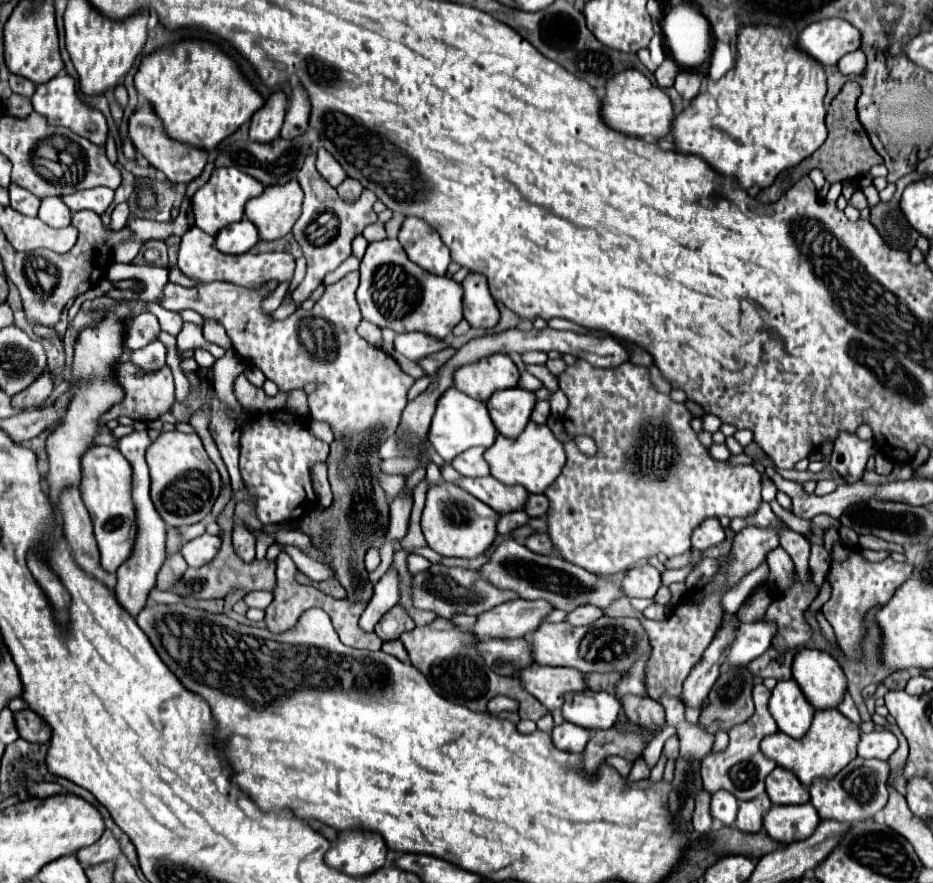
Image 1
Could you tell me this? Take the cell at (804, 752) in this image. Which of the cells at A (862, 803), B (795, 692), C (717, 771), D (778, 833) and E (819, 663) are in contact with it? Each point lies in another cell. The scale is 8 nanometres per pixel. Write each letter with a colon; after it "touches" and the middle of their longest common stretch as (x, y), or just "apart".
A: touches (831, 776)
B: touches (803, 734)
C: touches (764, 753)
D: apart
E: touches (826, 708)

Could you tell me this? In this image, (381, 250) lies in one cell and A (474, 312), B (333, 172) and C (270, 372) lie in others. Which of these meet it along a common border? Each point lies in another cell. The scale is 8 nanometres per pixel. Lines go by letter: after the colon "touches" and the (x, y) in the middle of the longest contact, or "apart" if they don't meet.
A: touches (462, 300)
B: apart
C: touches (355, 295)

